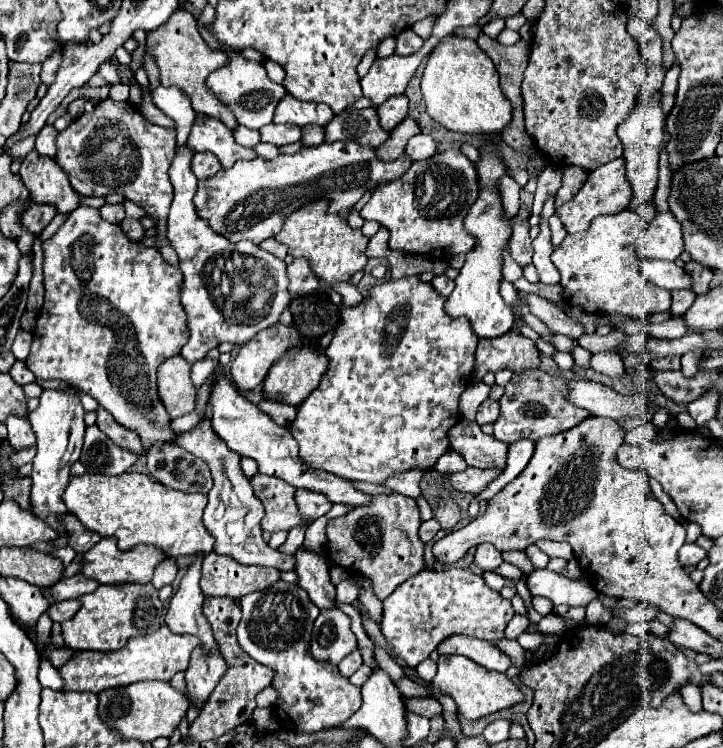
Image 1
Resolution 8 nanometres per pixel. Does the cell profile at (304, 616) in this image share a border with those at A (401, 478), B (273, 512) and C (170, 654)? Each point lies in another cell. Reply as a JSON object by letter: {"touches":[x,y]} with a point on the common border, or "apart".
{"A":"apart","B":"apart","C":"apart"}

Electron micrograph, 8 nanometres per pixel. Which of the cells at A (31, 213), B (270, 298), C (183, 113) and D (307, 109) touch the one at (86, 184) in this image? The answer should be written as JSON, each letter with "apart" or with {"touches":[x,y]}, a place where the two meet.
{"A":"apart","B":{"touches":[172,190]},"C":{"touches":[175,137]},"D":"apart"}

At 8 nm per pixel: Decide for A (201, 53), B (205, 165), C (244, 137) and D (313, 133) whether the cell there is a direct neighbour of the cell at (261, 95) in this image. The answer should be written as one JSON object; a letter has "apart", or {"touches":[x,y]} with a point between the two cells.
{"A":{"touches":[214,93]},"B":"apart","C":{"touches":[248,127]},"D":"apart"}

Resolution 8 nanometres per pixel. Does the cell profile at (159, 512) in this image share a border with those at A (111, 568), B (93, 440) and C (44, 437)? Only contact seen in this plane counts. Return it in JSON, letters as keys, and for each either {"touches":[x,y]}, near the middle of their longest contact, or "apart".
{"A":{"touches":[135,545]},"B":{"touches":[106,475]},"C":{"touches":[63,493]}}

